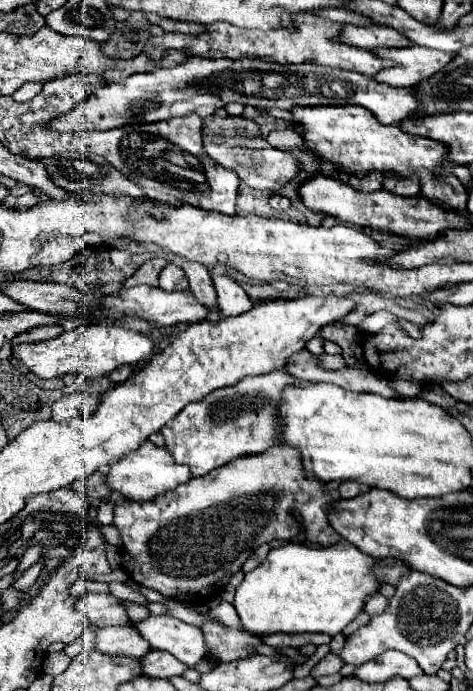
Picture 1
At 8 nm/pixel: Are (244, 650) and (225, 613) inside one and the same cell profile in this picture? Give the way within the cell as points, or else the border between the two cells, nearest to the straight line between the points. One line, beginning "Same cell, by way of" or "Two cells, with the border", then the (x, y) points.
Two cells, with the border (210, 617), (212, 617), (213, 620), (217, 620), (218, 623), (225, 624), (226, 627), (238, 628), (240, 631), (243, 630)

